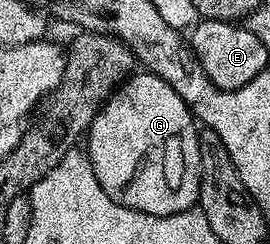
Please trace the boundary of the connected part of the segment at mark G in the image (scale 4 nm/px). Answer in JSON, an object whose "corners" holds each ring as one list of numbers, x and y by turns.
{"corners":[[136,71,131,74,117,88,116,92,101,105,97,111,96,118,92,120,86,134,86,152,90,163,94,167,94,175,98,179,98,183,102,187,102,191,106,191,106,195,110,195,110,199,114,203,118,203,122,207,130,207,139,213,146,215,158,215,165,217,166,215,174,215,181,213,187,209,193,208,200,199,200,134,198,132,198,122,193,117,192,112,186,107,186,103,178,95,178,91,174,91,174,87,170,87,170,83,166,83,158,75,154,75,150,71]]}

